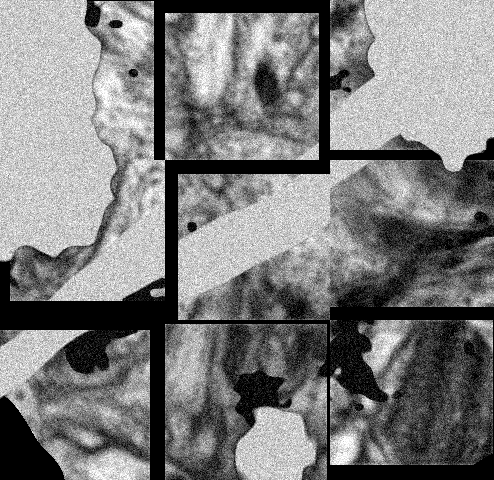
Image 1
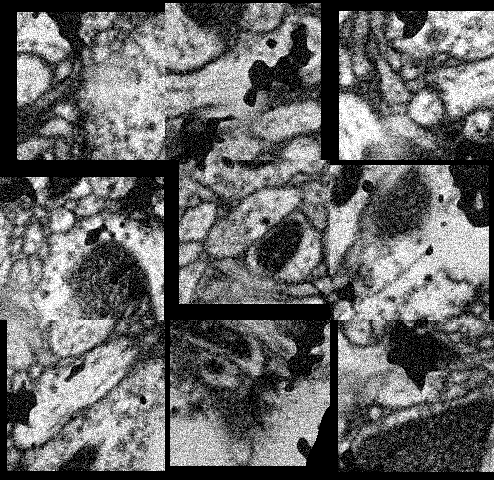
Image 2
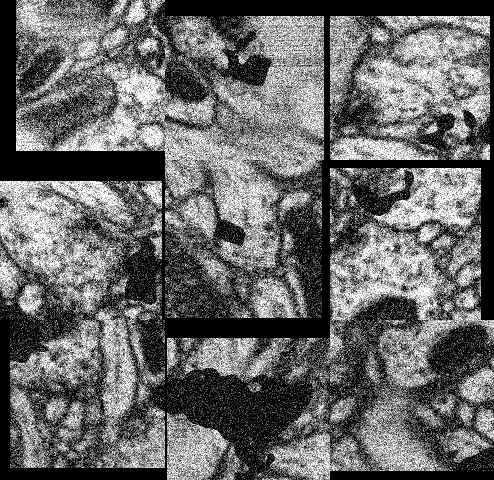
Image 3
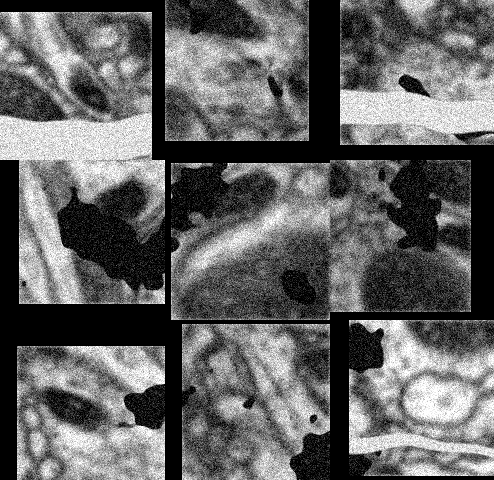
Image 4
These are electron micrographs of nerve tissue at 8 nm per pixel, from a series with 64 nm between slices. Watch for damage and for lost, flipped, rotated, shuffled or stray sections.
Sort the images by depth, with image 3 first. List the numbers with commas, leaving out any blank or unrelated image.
3, 1, 2, 4

